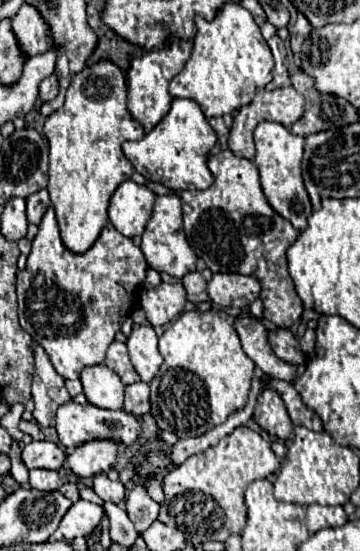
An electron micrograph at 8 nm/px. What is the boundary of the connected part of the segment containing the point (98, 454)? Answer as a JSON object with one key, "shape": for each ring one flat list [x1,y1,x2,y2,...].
{"shape":[[92,440,68,454,68,468,80,478,92,478,108,472,116,462,118,444,112,440]]}

